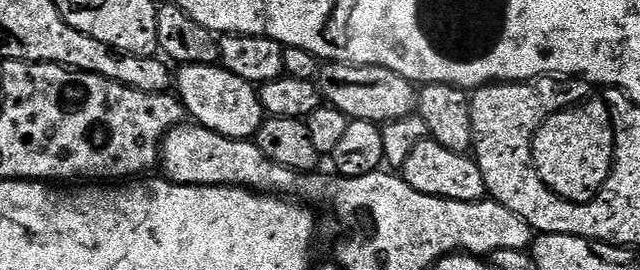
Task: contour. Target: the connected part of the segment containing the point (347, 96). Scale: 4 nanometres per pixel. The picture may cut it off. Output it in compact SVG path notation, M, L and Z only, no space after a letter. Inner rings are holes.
M327 62L318 72L316 86L325 102L340 109L352 119L385 125L415 114L419 88L387 67L356 65L355 63Z

